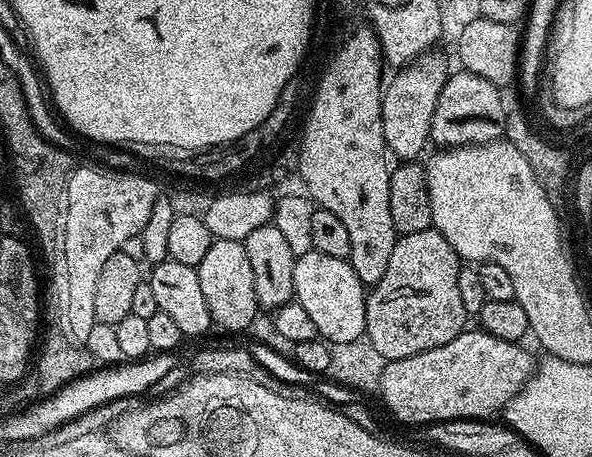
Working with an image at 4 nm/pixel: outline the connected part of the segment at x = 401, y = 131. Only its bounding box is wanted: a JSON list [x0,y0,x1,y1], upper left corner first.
[381,51,449,161]

